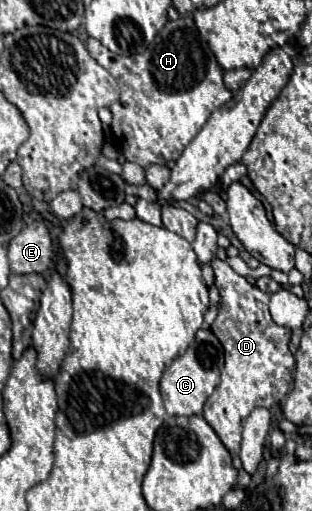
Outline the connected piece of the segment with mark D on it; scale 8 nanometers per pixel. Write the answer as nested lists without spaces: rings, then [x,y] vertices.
[[[214,259],[212,269],[216,275],[214,285],[220,289],[220,313],[212,325],[212,333],[224,347],[226,365],[222,369],[220,385],[204,405],[204,419],[228,447],[230,455],[236,457],[240,453],[242,423],[256,407],[270,409],[286,397],[296,361],[288,349],[292,331],[276,325],[270,317],[270,295],[256,285],[250,285],[226,261]]]

